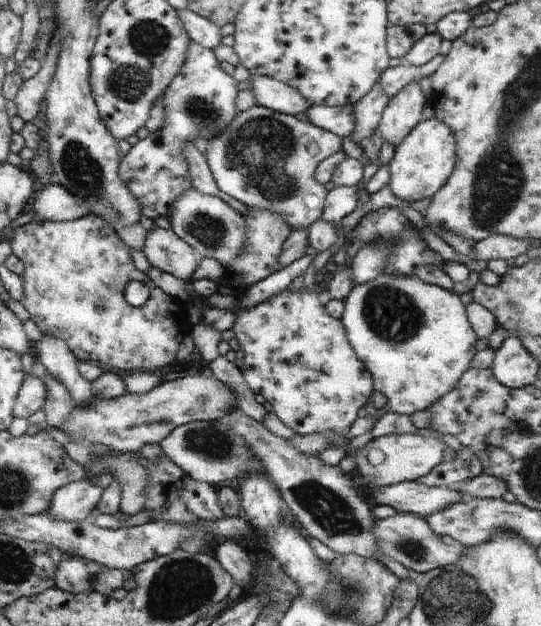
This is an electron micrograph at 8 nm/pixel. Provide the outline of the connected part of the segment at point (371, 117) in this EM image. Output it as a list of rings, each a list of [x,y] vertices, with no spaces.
[[[376,83],[365,97],[352,106],[354,125],[348,138],[355,144],[363,138],[373,136],[378,130],[378,122],[384,106],[387,104],[388,96],[385,96]]]

